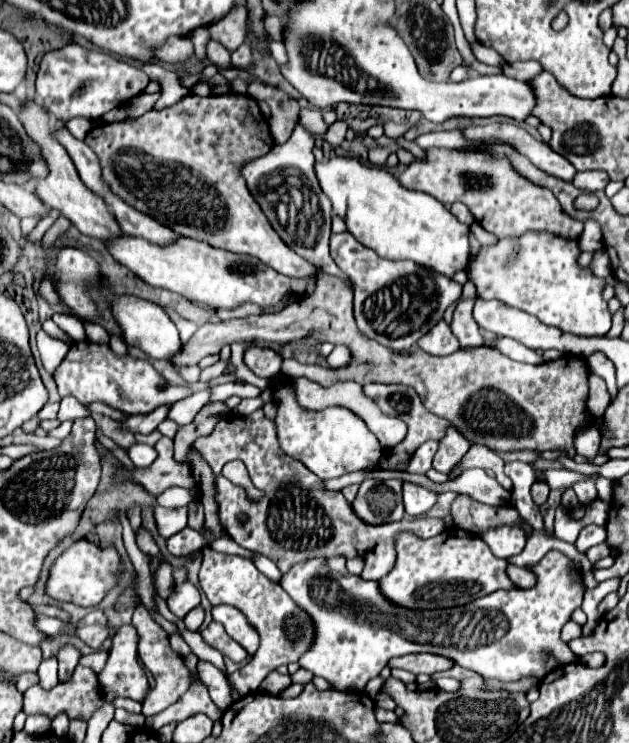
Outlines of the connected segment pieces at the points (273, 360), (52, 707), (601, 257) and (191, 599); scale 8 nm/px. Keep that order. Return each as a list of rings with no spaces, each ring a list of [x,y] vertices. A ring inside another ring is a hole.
[[[248,348],[246,350],[246,362],[250,368],[256,368],[254,372],[262,378],[270,378],[280,372],[282,358],[274,350],[262,350],[262,348]]]
[[[82,668],[82,672],[72,676],[72,682],[66,684],[58,684],[52,690],[44,690],[42,686],[32,686],[26,694],[24,694],[24,712],[28,716],[34,714],[42,714],[48,716],[50,720],[54,720],[60,712],[64,712],[69,720],[84,720],[88,722],[88,718],[106,704],[106,694],[100,690],[98,680],[96,680],[96,672],[92,668]]]
[[[596,250],[590,262],[590,270],[594,276],[608,276],[610,274],[610,260],[604,250]]]
[[[184,584],[184,586],[174,588],[174,592],[168,598],[168,608],[178,618],[184,618],[196,606],[200,606],[200,592],[192,584]]]

